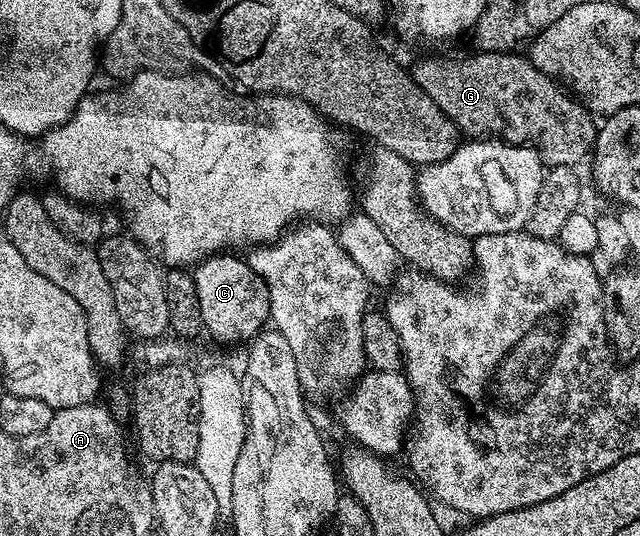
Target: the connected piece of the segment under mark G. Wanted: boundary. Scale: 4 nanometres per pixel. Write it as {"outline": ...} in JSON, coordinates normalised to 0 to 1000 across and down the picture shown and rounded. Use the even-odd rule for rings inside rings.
{"outline":[[[802,95],[741,101],[716,121],[689,106],[664,106],[642,129],[648,155],[673,177],[722,250],[758,252],[766,241],[766,250],[788,252],[797,265],[831,267],[847,280],[858,278],[866,310],[895,312],[900,300],[922,291],[936,241],[927,235],[928,213],[900,179],[888,181],[869,159],[872,153],[833,121],[825,104],[806,106]]]}

